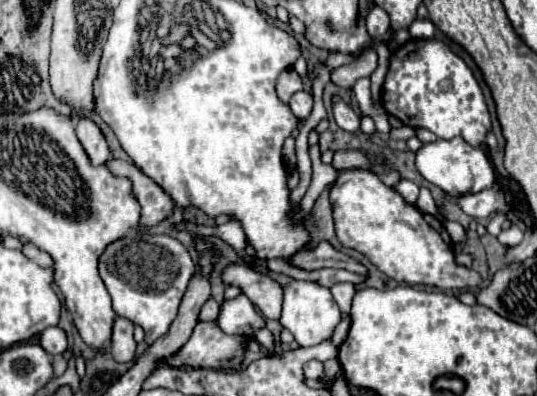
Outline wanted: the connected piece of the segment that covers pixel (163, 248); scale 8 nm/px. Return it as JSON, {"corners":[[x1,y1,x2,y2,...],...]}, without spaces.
{"corners":[[136,232,136,236,128,234,126,238,112,242,100,258,100,276,112,296,114,312,142,326,148,344,166,334,170,322,176,318,178,304,192,274,194,260,176,238,148,232]]}

